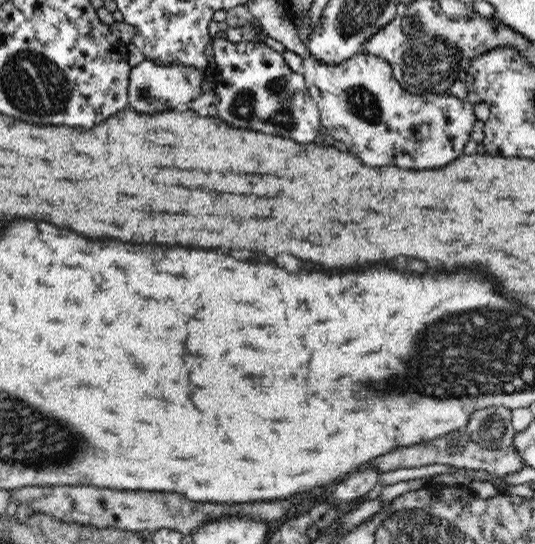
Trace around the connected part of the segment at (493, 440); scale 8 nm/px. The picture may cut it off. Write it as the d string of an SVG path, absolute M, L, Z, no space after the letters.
M505 407L475 412L464 431L472 442L488 450L502 450L511 446L517 434L512 426L512 411Z

